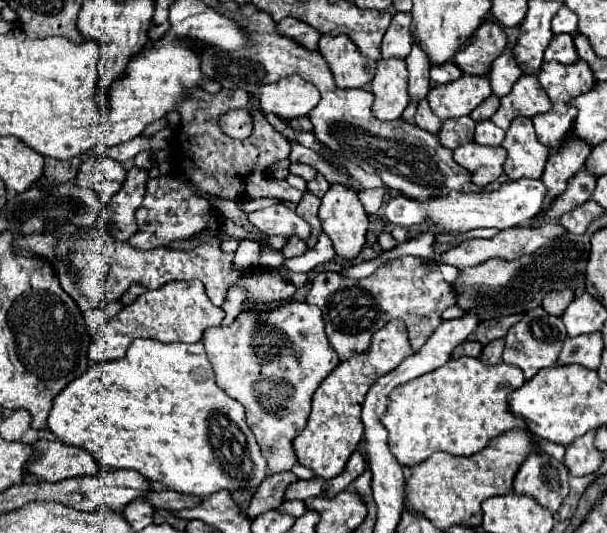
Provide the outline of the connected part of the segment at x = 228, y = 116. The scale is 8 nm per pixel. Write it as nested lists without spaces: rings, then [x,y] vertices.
[[[247,109],[229,111],[221,117],[219,123],[221,123],[221,129],[233,139],[245,139],[251,135],[251,129],[253,129],[253,123],[251,123]]]

